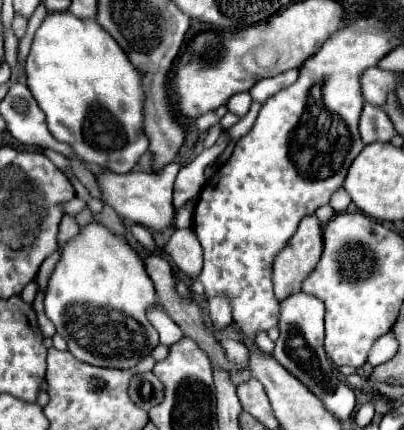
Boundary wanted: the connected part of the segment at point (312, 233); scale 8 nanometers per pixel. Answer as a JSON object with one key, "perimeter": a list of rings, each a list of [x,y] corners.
{"perimeter":[[[312,214],[300,220],[296,234],[274,260],[274,294],[278,300],[298,292],[306,274],[316,268],[324,248],[322,222]]]}

